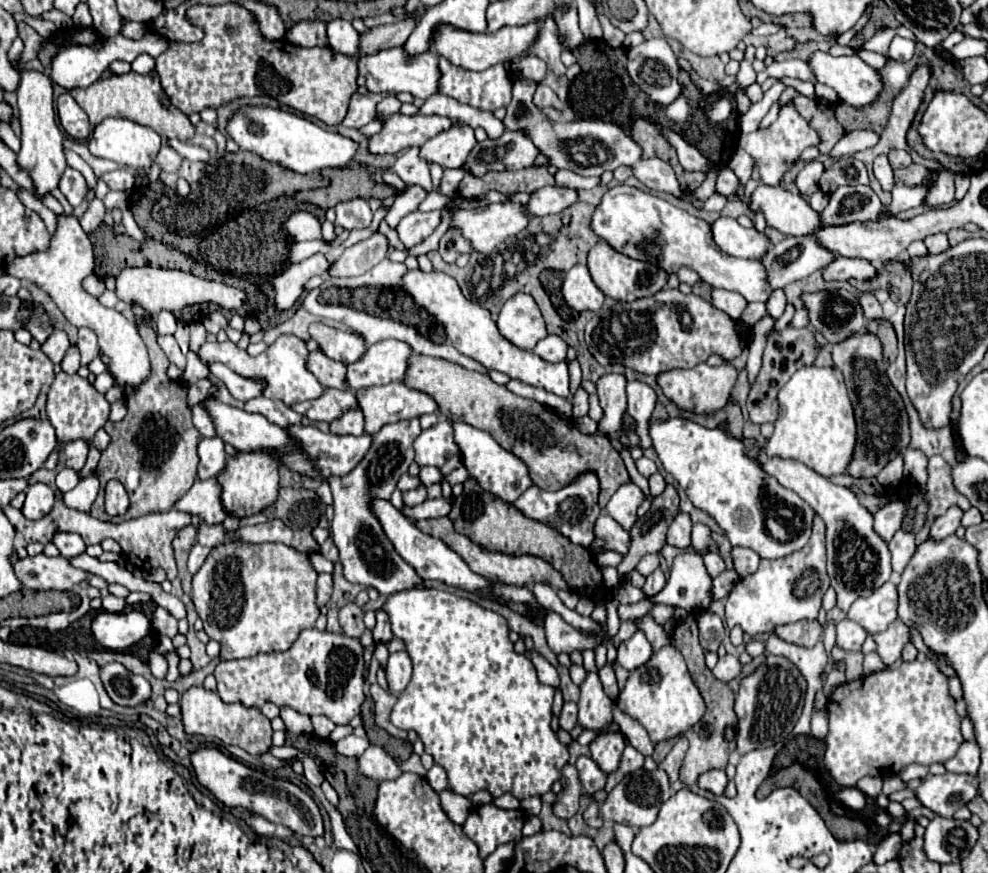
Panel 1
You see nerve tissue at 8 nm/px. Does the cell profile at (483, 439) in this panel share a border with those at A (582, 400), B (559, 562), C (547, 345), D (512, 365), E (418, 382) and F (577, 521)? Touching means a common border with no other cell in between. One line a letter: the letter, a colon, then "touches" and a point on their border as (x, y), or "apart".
A: apart
B: touches (490, 492)
C: apart
D: apart
E: touches (499, 445)
F: touches (522, 493)

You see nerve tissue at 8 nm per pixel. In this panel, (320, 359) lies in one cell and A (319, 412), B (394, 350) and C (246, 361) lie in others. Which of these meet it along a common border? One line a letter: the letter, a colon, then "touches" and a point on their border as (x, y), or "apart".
A: touches (335, 388)
B: touches (345, 377)
C: touches (312, 372)

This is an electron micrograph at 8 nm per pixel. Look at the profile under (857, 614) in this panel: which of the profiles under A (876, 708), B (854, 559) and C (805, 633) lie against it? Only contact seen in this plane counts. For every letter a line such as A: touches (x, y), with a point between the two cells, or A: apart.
A: apart
B: touches (867, 595)
C: apart

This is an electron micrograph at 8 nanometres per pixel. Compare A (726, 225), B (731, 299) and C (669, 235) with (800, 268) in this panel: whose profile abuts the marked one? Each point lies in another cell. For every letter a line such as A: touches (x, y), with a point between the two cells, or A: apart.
A: touches (764, 252)
B: apart
C: touches (765, 274)

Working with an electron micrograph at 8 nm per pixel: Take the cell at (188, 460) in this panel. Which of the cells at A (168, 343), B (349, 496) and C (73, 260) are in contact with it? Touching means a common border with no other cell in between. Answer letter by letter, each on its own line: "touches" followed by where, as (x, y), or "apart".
A: touches (162, 350)
B: apart
C: touches (148, 357)

